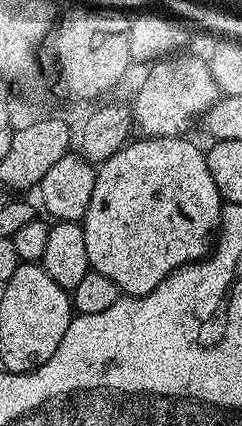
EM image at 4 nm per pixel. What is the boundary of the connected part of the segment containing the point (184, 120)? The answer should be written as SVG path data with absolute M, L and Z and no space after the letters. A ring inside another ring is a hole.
M176 54L174 57L163 58L158 62L152 62L146 68L147 76L135 95L135 103L130 104L131 117L134 126L140 136L149 139L161 137L183 137L188 134L191 126L196 126L197 120L221 98L217 82L210 73L210 65L206 58L198 59L195 55Z

